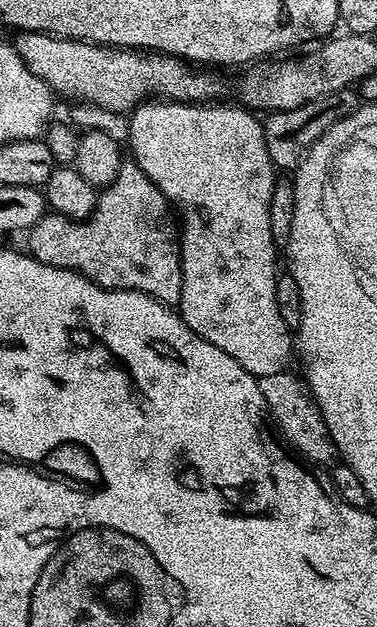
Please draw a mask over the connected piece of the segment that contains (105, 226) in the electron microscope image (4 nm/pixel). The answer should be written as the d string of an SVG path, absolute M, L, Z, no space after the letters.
M135 161L121 162L120 172L118 177L110 184L109 187L103 188L99 192L96 208L93 209L92 215L83 221L77 221L74 219L68 219L65 215L57 215L55 213L46 213L39 219L35 225L32 226L31 231L27 232L26 239L28 239L27 250L38 261L42 261L46 265L54 265L55 267L61 267L62 269L70 269L71 271L77 271L86 276L90 281L94 281L99 287L105 287L106 289L122 289L123 291L141 291L146 293L150 297L154 297L159 303L167 303L169 305L179 304L182 297L182 261L180 260L180 231L178 230L178 223L168 216L170 212L170 201L165 195L160 192L155 184L152 183L150 177L146 177L146 173L140 168L139 164Z

